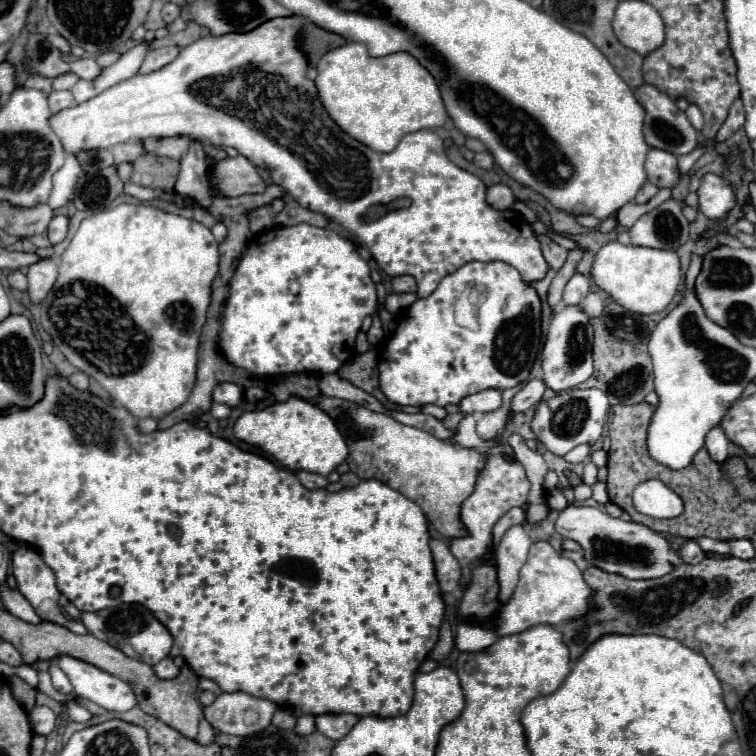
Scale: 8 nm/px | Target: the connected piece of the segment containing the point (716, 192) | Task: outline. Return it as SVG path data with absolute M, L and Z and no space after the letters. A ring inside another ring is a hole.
M704 175L698 189L700 205L698 209L710 219L724 219L734 205L734 193L730 185L716 175Z

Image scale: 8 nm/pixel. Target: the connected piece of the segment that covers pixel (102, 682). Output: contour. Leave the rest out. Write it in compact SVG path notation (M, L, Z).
M60 655L56 663L68 675L78 697L90 699L106 711L130 711L136 707L134 691L122 679L92 667L90 663L80 663L80 659L72 659L70 655Z

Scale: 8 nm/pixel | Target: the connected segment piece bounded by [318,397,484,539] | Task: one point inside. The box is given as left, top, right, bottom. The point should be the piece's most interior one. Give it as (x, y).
(438, 475)

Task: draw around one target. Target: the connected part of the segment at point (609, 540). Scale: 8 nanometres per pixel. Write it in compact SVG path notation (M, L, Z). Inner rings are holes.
M564 489L564 495L570 505L560 513L556 531L562 537L574 539L582 547L584 559L592 567L600 567L602 571L614 575L624 575L626 579L658 579L672 573L684 563L680 553L672 549L668 537L664 537L662 533L656 533L642 523L614 519L596 507L574 507L574 493L570 489Z

